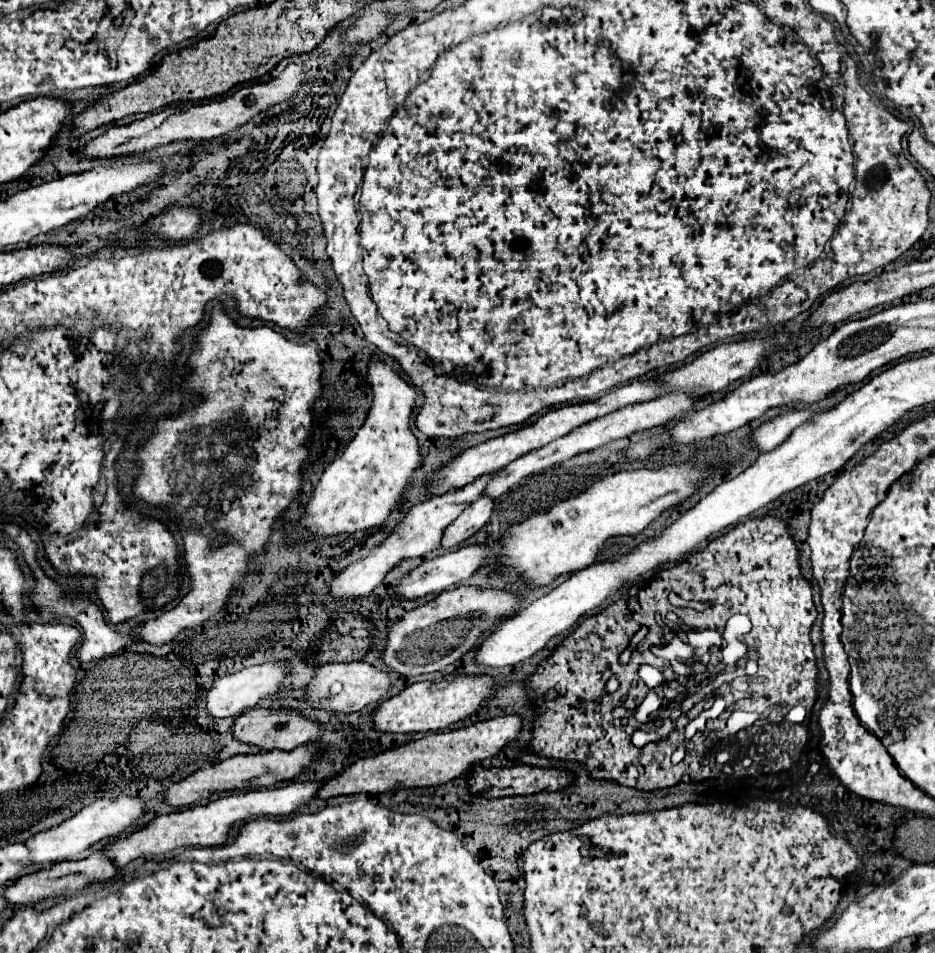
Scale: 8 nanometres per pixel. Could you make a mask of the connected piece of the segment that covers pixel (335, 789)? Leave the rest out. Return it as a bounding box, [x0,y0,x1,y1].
[319,715,523,799]

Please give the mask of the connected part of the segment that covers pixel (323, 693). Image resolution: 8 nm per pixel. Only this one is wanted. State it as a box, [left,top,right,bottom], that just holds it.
[307,661,393,711]

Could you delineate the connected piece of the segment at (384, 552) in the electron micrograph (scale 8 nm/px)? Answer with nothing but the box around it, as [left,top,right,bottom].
[331,473,495,597]

